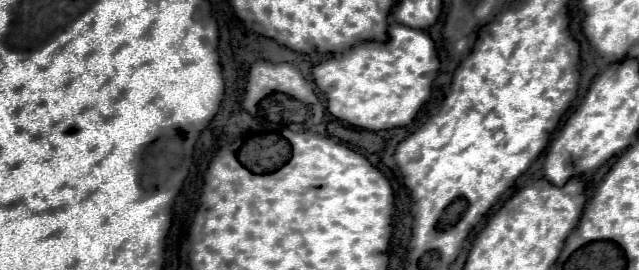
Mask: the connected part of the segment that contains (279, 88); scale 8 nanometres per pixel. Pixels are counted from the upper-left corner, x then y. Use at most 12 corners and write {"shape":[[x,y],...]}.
{"shape":[[256,60],[248,72],[244,108],[282,92],[316,112],[324,108],[292,64]]}

